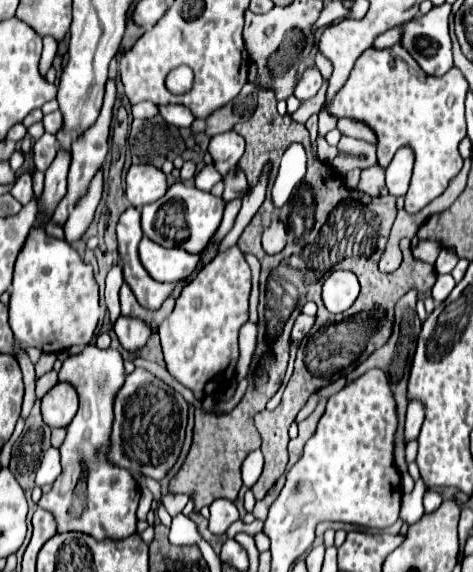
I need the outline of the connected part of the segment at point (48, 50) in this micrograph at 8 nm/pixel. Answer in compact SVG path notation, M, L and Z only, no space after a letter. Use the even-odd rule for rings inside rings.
M51 36L43 37L43 51L41 60L39 62L39 71L43 78L45 78L47 71L52 65L52 62L56 56L58 43Z

